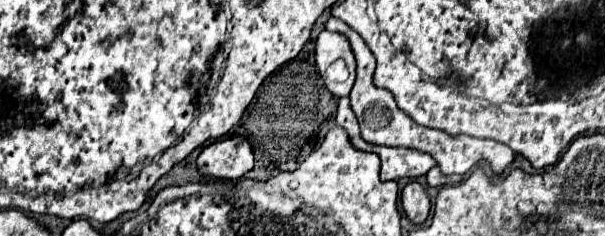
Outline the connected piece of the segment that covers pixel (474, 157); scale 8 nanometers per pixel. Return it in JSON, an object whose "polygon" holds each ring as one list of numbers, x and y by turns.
{"polygon":[[330,17,326,21,326,29,346,35,350,39,350,45,354,47,354,55,356,55,356,63,358,63,358,67,356,67,358,75,356,75,356,83,354,83,352,93,350,93,350,105,352,105,352,111,356,113,356,117,358,117,362,137,368,143,378,143,378,145,388,145,388,147,408,147,408,149,414,147,418,151,430,153,436,159,442,173,446,173,446,175,450,175,450,173,468,173,474,165,478,165,482,161,490,163,494,173,500,173,506,165,512,163,514,151,510,151,510,147,506,147,502,143,494,143,490,139,474,139,474,137,468,137,468,135,448,135,446,131,436,131,432,127,424,127,424,125,414,123,404,111,400,111,396,107,394,95,390,91,374,87,374,83,372,83,374,55,366,47,366,43,362,41,362,37,350,25,346,25,344,21,340,21,336,17]]}

